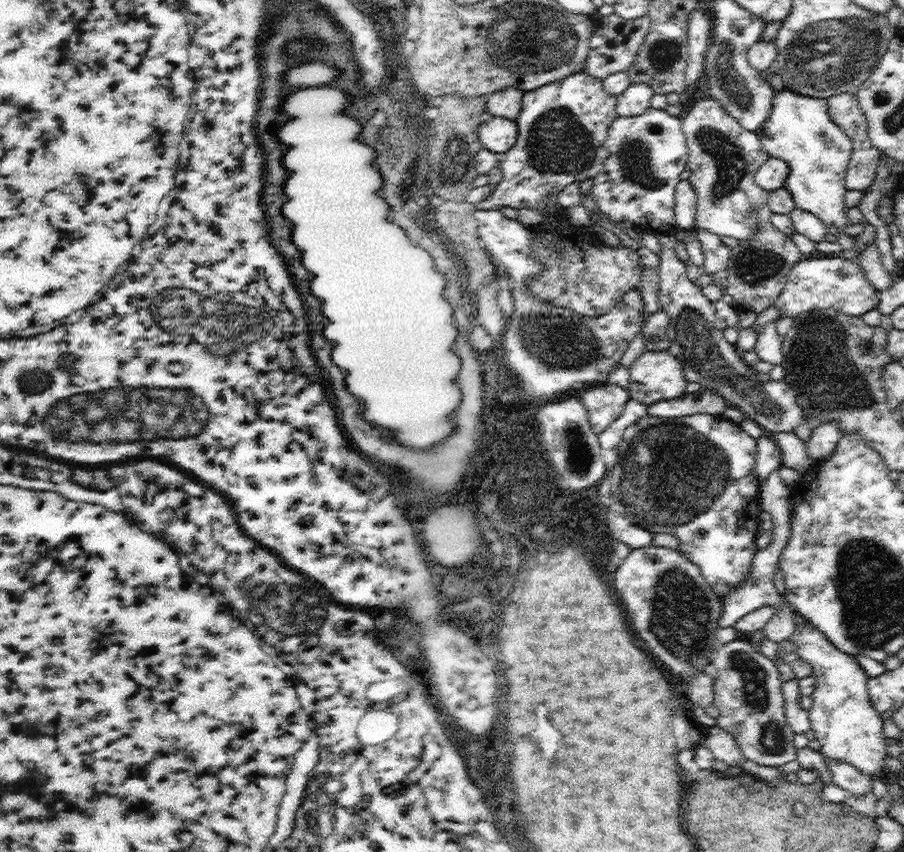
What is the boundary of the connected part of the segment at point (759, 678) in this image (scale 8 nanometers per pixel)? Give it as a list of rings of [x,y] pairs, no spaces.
[[[733,640],[717,648],[713,664],[717,672],[717,678],[713,678],[713,704],[719,708],[717,726],[735,738],[741,756],[759,766],[773,768],[797,760],[797,748],[793,746],[795,732],[787,726],[783,712],[783,680],[773,658],[755,652],[743,640]]]

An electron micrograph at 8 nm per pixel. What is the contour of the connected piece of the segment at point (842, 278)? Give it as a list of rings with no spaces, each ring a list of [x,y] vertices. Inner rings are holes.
[[[811,256],[811,258],[803,258],[799,264],[795,264],[789,270],[787,282],[779,292],[779,298],[775,300],[773,308],[779,312],[779,318],[795,318],[797,314],[803,314],[807,310],[839,310],[849,316],[861,316],[867,310],[877,306],[877,298],[879,298],[879,292],[867,282],[859,264],[845,260],[843,256]]]

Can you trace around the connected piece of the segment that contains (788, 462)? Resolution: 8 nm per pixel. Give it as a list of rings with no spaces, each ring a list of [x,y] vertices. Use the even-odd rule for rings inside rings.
[[[775,432],[773,434],[775,444],[781,450],[781,462],[783,466],[793,468],[795,472],[805,472],[809,474],[809,470],[815,466],[813,460],[807,456],[805,450],[805,442],[799,440],[795,434],[791,432]]]

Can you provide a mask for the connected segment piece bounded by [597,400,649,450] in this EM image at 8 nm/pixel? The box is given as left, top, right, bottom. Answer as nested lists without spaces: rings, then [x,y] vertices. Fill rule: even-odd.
[[[629,400],[623,410],[621,410],[621,416],[609,424],[603,432],[597,434],[597,442],[599,442],[599,448],[603,450],[617,450],[619,448],[619,442],[623,440],[623,434],[627,430],[629,424],[645,418],[649,414],[649,406],[647,404],[639,404],[637,400]]]

